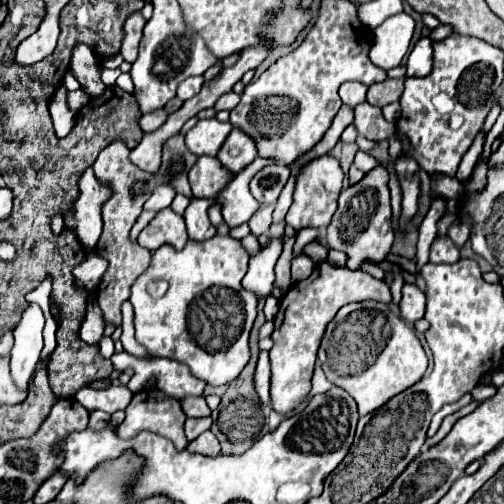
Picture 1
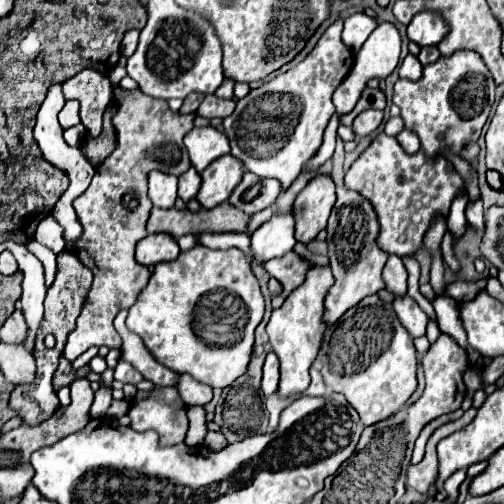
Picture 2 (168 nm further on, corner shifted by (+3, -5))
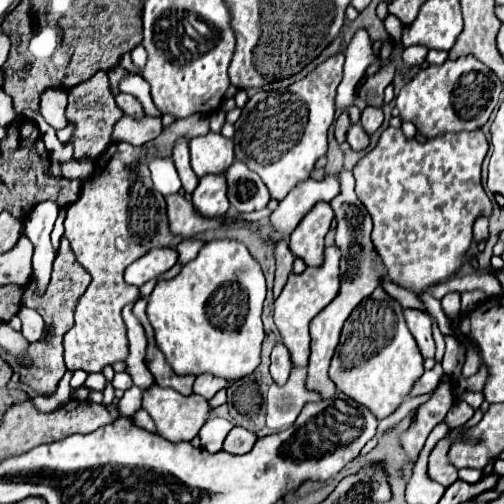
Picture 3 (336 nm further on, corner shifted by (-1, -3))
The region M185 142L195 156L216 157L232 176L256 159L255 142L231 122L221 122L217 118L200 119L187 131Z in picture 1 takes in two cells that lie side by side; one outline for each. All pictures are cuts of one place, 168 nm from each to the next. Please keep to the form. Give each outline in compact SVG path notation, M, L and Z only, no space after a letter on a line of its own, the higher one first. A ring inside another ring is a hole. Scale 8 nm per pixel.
M217 118L200 119L187 131L185 142L195 156L216 157L233 128L231 122L221 122Z
M233 128L217 152L216 159L220 166L235 176L256 159L255 142L246 133L240 132L239 128Z

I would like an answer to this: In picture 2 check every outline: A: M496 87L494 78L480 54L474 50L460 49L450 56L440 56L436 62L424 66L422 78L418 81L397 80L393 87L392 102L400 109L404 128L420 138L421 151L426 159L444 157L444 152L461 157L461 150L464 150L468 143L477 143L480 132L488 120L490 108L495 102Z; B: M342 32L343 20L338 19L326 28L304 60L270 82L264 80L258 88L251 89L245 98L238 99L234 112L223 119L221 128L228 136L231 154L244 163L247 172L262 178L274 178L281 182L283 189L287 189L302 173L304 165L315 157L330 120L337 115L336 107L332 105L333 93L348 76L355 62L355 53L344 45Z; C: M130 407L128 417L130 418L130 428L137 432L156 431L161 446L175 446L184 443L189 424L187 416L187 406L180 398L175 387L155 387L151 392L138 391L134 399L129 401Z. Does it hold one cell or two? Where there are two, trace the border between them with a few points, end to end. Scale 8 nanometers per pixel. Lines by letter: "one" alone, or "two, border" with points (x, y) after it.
A: one
B: one
C: one

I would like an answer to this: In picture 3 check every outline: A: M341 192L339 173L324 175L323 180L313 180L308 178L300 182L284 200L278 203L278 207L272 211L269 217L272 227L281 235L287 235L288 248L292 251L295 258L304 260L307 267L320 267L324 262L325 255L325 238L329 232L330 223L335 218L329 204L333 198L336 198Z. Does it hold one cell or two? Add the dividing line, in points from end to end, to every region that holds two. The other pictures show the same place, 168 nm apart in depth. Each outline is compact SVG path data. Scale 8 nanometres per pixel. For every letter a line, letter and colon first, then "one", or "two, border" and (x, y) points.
A: two, border (328, 203), (322, 200), (317, 202), (301, 218), (288, 236)

